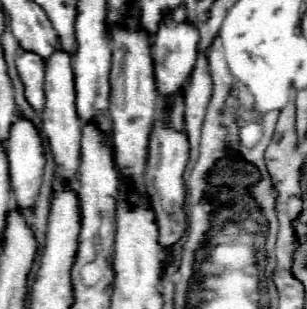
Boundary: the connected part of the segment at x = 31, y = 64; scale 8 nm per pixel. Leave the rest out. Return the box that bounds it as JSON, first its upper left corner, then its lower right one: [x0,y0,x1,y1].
[16,53,46,113]

